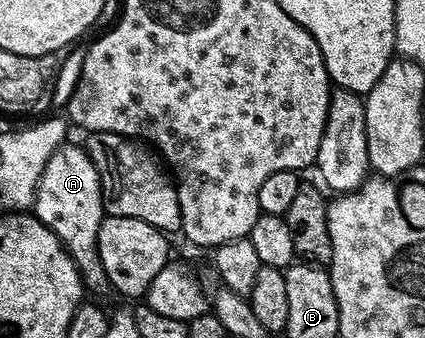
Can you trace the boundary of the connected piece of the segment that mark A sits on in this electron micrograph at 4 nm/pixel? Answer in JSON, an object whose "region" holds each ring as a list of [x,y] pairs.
{"region":[[[65,142],[51,154],[39,178],[32,212],[66,247],[79,270],[85,289],[94,296],[109,293],[109,278],[102,266],[101,257],[98,256],[97,246],[98,228],[106,216],[104,198],[101,196],[101,180],[97,168],[85,147]]]}

